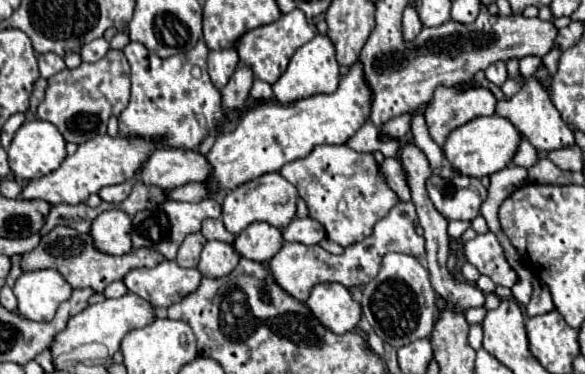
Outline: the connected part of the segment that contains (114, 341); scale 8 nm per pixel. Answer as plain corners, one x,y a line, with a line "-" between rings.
126,294
122,298
104,300
100,304
86,306
80,314
76,314
76,316
72,316
68,320
68,324
66,324
66,328
62,332
58,332
54,336
54,342
50,346
52,358
56,358
62,352
70,352
72,348
78,348
82,344
90,344
90,342
104,344
108,348
108,354
114,356
118,352
120,340
126,336
126,332
150,324
154,320
154,316
156,316
156,312
150,308
150,304
146,300
142,300
140,296
136,296
136,294

